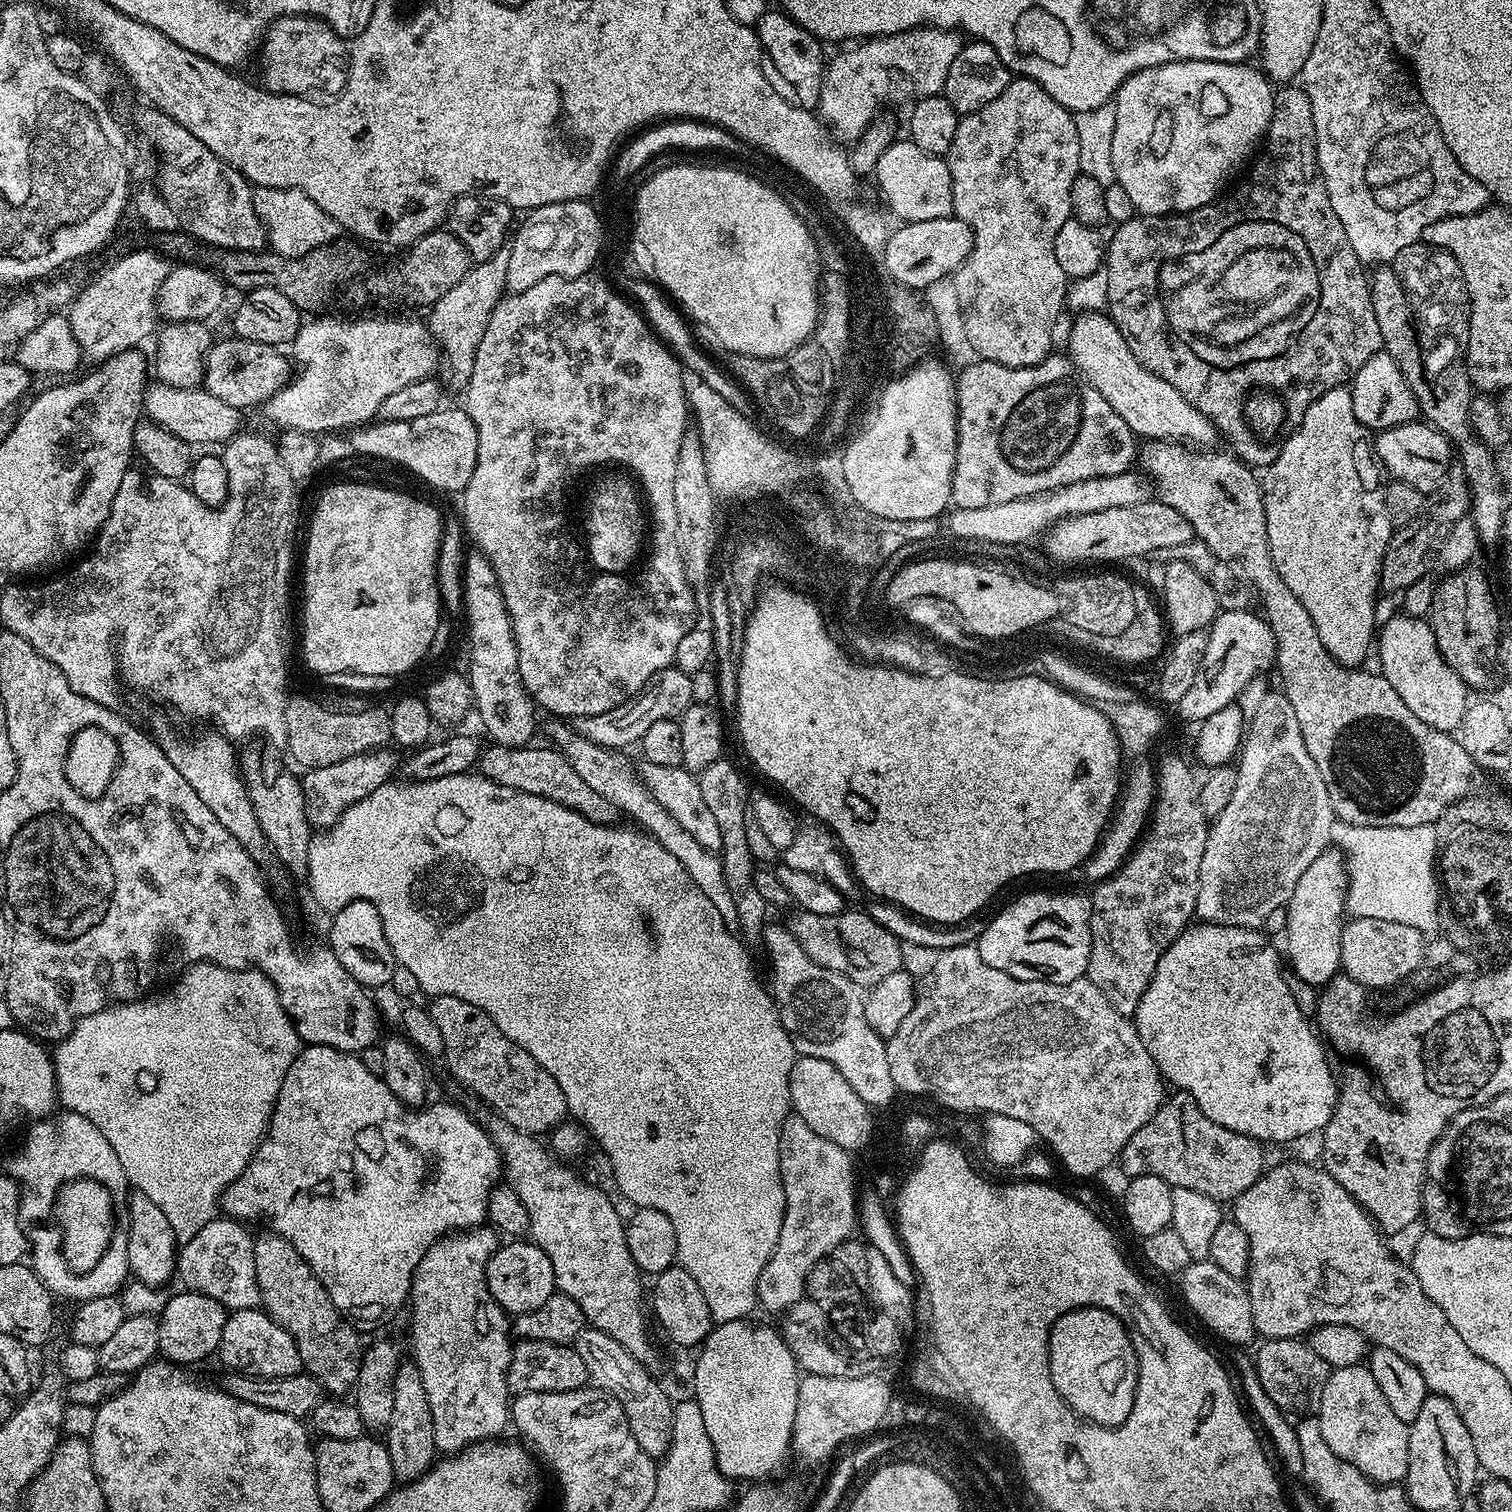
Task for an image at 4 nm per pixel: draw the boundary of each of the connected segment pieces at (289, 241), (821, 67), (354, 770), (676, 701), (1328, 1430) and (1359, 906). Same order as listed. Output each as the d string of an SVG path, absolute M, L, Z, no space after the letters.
M257 187L252 193L254 210L260 223L264 225L267 243L271 251L286 258L302 258L314 250L323 248L335 241L342 229L314 198L302 194L297 188L262 188Z
M767 10L754 25L765 61L771 60L771 77L788 93L794 106L815 109L820 102L820 91L826 67L826 56L821 41L794 22L783 11Z
M385 746L374 752L363 752L362 755L343 759L331 766L309 769L302 778L309 823L317 829L327 830L337 823L345 809L389 783L393 777L391 775L400 766L400 758L391 750L394 751Z
M669 666L653 676L653 682L637 697L632 697L622 706L603 714L573 717L571 731L603 748L624 750L622 748L627 744L637 745L654 720L679 717L692 703L692 677Z
M1364 1364L1329 1371L1318 1419L1326 1446L1330 1446L1338 1458L1362 1470L1375 1484L1400 1484L1407 1477L1408 1425L1390 1410L1378 1382L1374 1382L1374 1374L1370 1374Z
M1341 823L1335 829L1334 840L1346 861L1348 890L1346 908L1353 917L1382 918L1382 922L1398 922L1414 926L1419 932L1431 933L1440 908L1440 892L1436 889L1438 876L1431 873L1432 845L1438 838L1433 825L1422 826L1358 826Z

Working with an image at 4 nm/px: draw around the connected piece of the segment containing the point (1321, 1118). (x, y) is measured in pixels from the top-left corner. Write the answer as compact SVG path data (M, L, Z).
M1196 922L1185 928L1180 937L1162 954L1154 970L1154 978L1150 978L1150 986L1146 986L1142 1002L1138 1002L1134 1023L1142 1038L1142 1046L1150 1050L1150 1058L1154 1058L1161 1076L1173 1089L1190 1094L1202 1114L1210 1118L1210 1122L1218 1122L1218 1126L1226 1126L1226 1130L1253 1136L1261 1142L1273 1140L1276 1144L1284 1144L1287 1140L1296 1140L1299 1136L1310 1135L1311 1132L1319 1133L1327 1126L1332 1111L1336 1108L1338 1080L1336 1082L1332 1077L1332 1068L1324 1057L1324 1048L1320 1045L1321 1037L1314 1031L1309 1017L1304 1016L1302 1010L1298 1010L1298 1002L1294 1002L1294 994L1290 994L1288 989L1286 972L1280 969L1280 956L1276 953L1275 946L1267 939L1271 940L1263 931L1229 924Z

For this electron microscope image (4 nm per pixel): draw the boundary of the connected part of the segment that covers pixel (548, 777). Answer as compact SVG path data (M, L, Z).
M493 743L491 747L485 747L481 751L478 761L479 775L485 776L487 780L493 780L494 783L510 789L518 789L522 793L558 802L559 805L564 805L598 824L613 823L615 816L618 816L617 808L579 777L574 766L570 766L569 760L559 749L550 746L508 748L497 743Z

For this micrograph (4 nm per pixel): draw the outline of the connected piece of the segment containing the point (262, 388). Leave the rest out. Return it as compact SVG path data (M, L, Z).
M239 338L213 343L206 353L203 387L214 398L237 410L263 405L275 392L284 388L293 375L294 368L288 365L281 349L275 344L250 342Z

